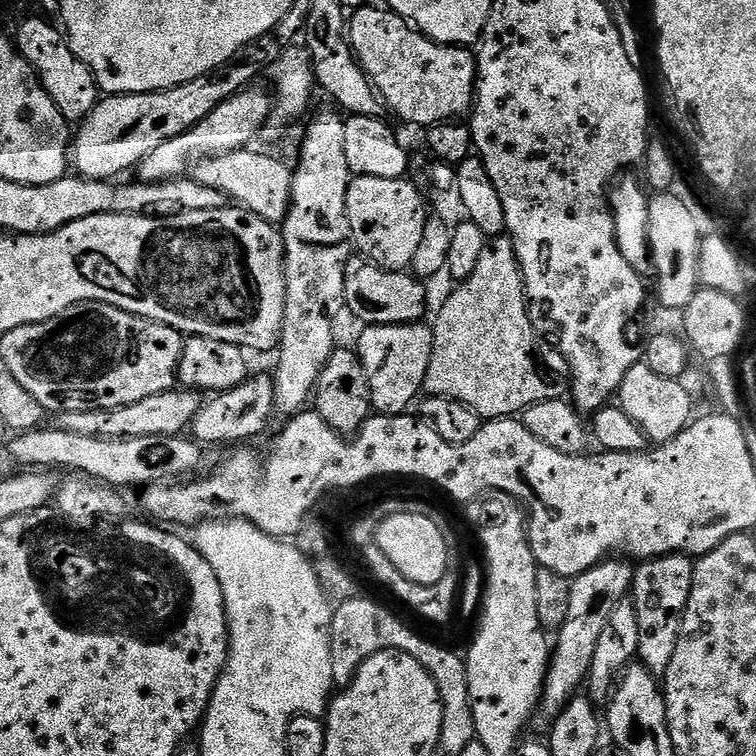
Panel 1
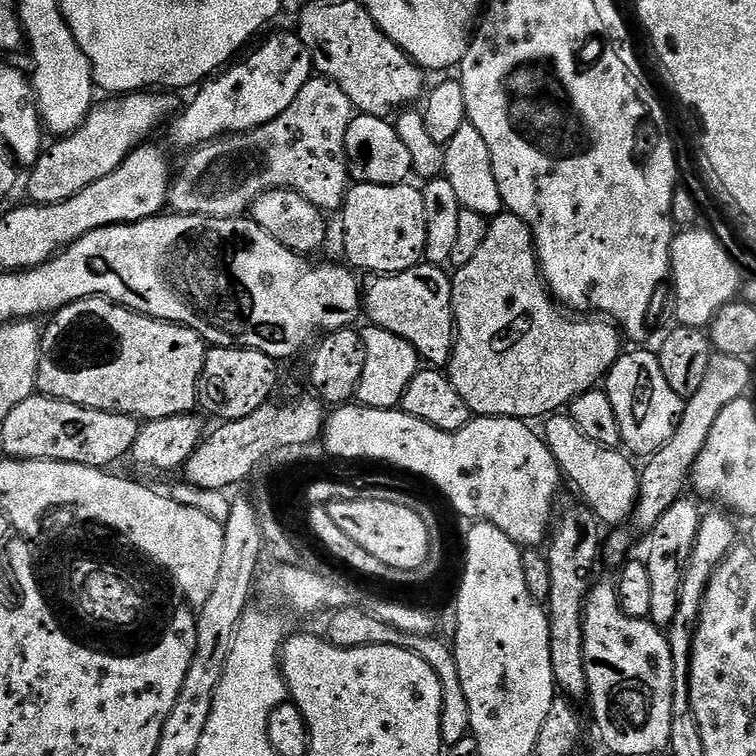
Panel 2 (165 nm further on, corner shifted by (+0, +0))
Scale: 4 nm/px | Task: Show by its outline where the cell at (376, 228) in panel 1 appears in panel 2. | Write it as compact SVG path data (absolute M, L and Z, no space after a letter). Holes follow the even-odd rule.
M412 182L394 186L353 183L349 187L342 205L344 212L344 252L348 255L347 263L353 269L365 268L368 274L391 274L410 270L415 264L424 260L426 246L426 206L424 194Z

